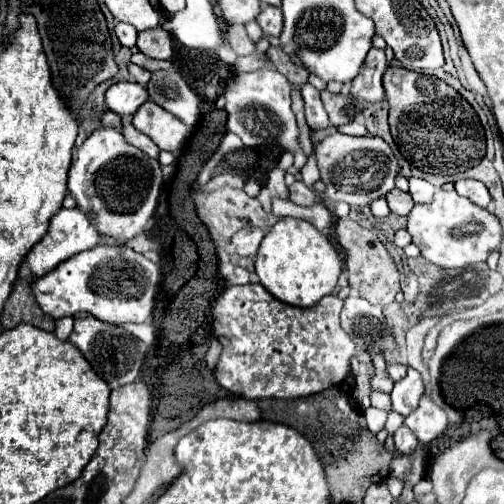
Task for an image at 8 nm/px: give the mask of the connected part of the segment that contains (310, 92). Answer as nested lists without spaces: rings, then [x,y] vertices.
[[[306,84],[302,88],[302,98],[304,98],[304,104],[306,104],[306,122],[308,122],[310,130],[322,130],[322,128],[326,128],[330,122],[328,122],[326,110],[322,106],[320,92],[314,90],[310,84]]]

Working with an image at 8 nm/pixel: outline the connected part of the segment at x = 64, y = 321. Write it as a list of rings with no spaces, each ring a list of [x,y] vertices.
[[[66,317],[56,320],[54,334],[61,340],[67,340],[73,330],[74,318]]]

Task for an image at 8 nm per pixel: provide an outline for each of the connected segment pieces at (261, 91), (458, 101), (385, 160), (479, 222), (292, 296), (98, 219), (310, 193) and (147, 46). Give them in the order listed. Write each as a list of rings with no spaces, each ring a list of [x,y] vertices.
[[[264,68],[258,72],[240,72],[234,78],[228,80],[224,88],[226,98],[226,128],[242,138],[246,146],[274,146],[280,144],[282,148],[296,154],[294,164],[296,170],[302,170],[306,164],[306,156],[298,144],[298,126],[294,112],[290,108],[290,84],[286,76],[282,76],[276,70]]]
[[[388,66],[384,90],[390,102],[390,132],[400,154],[428,174],[460,174],[462,162],[482,162],[486,134],[474,108],[446,82],[406,68]]]
[[[332,134],[316,146],[316,162],[326,184],[324,198],[330,202],[346,202],[350,206],[364,206],[380,196],[386,196],[394,188],[396,178],[396,156],[390,146],[378,136],[346,136]]]
[[[456,190],[452,192],[436,192],[434,194],[434,200],[432,204],[416,204],[412,208],[412,212],[408,214],[408,226],[406,230],[412,234],[412,242],[420,248],[422,256],[440,266],[440,268],[466,268],[466,266],[472,266],[472,264],[478,264],[478,262],[484,262],[488,258],[488,252],[490,250],[498,250],[500,248],[500,242],[502,242],[502,228],[500,228],[500,222],[494,214],[490,214],[488,210],[472,204],[470,200],[462,198]]]
[[[280,218],[264,236],[256,254],[256,274],[260,284],[286,304],[310,308],[322,296],[332,294],[344,266],[344,254],[338,252],[326,234],[306,220]]]
[[[114,128],[94,130],[76,148],[68,178],[68,190],[76,200],[76,208],[90,218],[100,236],[116,240],[122,246],[148,230],[160,186],[162,170],[158,160],[148,158],[142,150],[124,142],[124,136]]]
[[[294,182],[290,186],[290,196],[288,196],[294,204],[300,204],[300,206],[312,206],[316,204],[316,192],[308,186],[304,186],[302,182]]]
[[[162,26],[138,32],[136,46],[142,54],[146,54],[150,58],[160,58],[160,60],[172,58],[172,38]]]

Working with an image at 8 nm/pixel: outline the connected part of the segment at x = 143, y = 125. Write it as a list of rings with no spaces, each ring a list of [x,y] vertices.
[[[152,100],[144,102],[140,110],[136,110],[136,114],[132,116],[132,124],[136,126],[136,130],[150,136],[160,150],[176,152],[188,138],[188,128],[184,126],[184,122],[180,122],[174,114]]]

